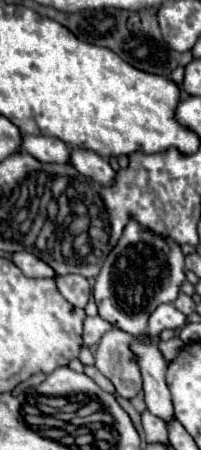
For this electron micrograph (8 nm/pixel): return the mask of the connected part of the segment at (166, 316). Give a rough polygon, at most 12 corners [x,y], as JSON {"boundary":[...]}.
{"boundary":[[171,303],[151,313],[147,331],[157,337],[163,329],[179,331],[185,315]]}

